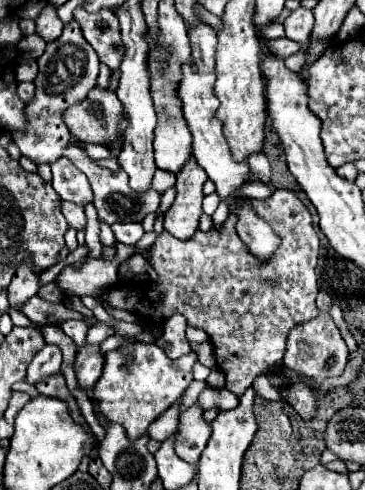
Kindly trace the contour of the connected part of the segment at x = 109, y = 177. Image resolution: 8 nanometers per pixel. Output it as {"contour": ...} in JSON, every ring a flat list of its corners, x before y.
{"contour":[[68,145,62,153,62,157,66,157,68,161,72,161,72,165,82,171,90,185,92,185,92,191,94,191,94,207,98,211,98,221,104,221,108,225,112,223,140,223,148,213,154,213,160,205,160,195,150,189,146,191,146,195,134,195,134,191,130,191,130,185,128,185,128,179,126,179,126,173,120,169,120,171,110,171,110,169,104,169,104,167,98,167,96,161,92,161,82,149,78,149,76,145]]}

